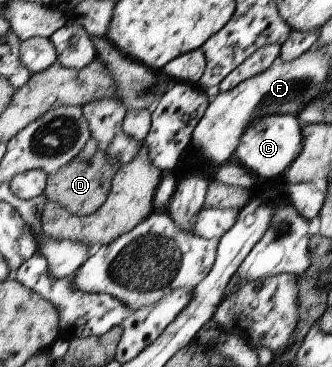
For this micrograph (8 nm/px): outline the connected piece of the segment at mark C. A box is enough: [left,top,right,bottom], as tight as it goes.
[234,115,302,182]

